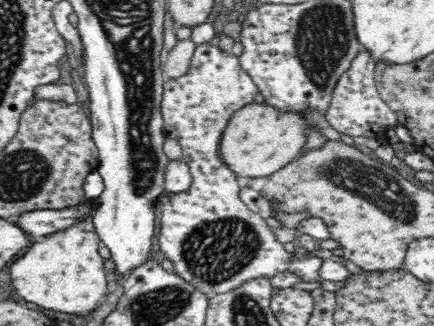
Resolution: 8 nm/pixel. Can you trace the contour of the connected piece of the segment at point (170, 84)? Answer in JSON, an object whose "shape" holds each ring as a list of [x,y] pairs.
{"shape":[[[197,45],[191,59],[191,67],[187,73],[176,79],[165,79],[164,93],[161,101],[163,114],[164,136],[177,139],[180,143],[183,160],[192,175],[189,191],[181,195],[166,195],[159,197],[161,207],[161,227],[159,227],[159,245],[165,257],[171,259],[174,271],[194,287],[201,290],[207,297],[217,293],[227,293],[237,289],[248,279],[259,276],[275,276],[278,271],[291,270],[301,276],[301,281],[313,284],[319,277],[319,269],[323,265],[323,257],[313,256],[302,260],[289,262],[292,256],[283,250],[281,244],[271,233],[265,220],[259,214],[250,211],[241,200],[237,192],[237,176],[220,160],[218,145],[223,129],[228,124],[229,118],[243,109],[245,105],[253,103],[257,97],[257,85],[253,83],[249,74],[241,67],[238,57],[234,54],[223,52],[217,47]]]}

